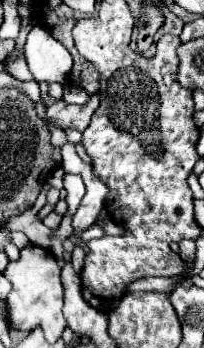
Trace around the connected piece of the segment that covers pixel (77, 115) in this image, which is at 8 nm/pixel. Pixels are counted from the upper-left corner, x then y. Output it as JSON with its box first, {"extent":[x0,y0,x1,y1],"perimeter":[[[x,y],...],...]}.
{"extent":[46,93,100,131],"perimeter":[[[94,93],[86,105],[68,105],[64,101],[58,101],[52,107],[48,107],[46,115],[48,115],[48,121],[58,123],[62,129],[74,127],[78,131],[84,131],[90,123],[92,113],[98,109],[98,103],[100,103],[98,93]]]}

